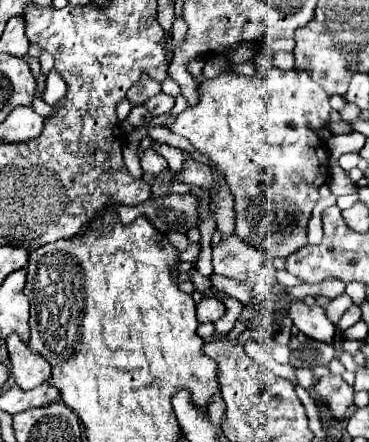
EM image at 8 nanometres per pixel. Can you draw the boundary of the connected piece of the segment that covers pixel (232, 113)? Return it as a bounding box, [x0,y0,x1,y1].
[170,65,330,257]

